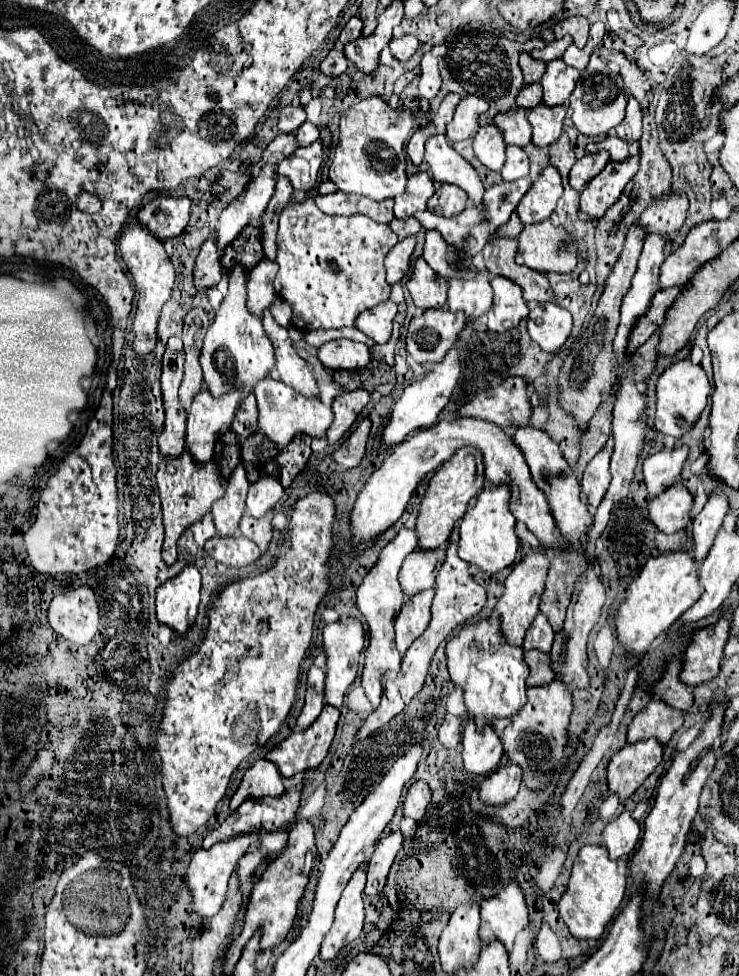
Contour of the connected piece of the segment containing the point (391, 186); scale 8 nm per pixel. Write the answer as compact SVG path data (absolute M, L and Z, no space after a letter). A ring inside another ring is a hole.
M368 97L340 113L340 135L334 159L328 171L330 181L342 193L358 193L374 201L384 201L404 193L406 155L404 145L416 127L416 113L410 109L392 109L380 97Z

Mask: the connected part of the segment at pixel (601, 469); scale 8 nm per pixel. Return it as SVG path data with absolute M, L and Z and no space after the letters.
M608 441L608 445L604 445L604 449L586 465L584 477L580 481L582 495L586 495L588 507L592 511L596 511L610 485L610 469L608 469L610 455L612 455L612 441Z

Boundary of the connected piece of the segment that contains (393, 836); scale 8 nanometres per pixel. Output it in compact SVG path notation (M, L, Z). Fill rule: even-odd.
M394 831L394 833L390 833L378 841L378 845L372 853L372 859L368 863L368 883L364 889L366 895L378 895L384 889L390 867L396 859L398 851L402 849L402 839L404 839L402 833Z

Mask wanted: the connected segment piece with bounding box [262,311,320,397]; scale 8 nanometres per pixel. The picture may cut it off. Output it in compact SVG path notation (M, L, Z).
M270 311L264 313L262 323L276 351L276 369L278 369L280 381L284 381L294 391L300 391L300 395L304 397L320 397L312 367L296 353L296 349L292 347L292 341L288 339L288 331L272 319Z

